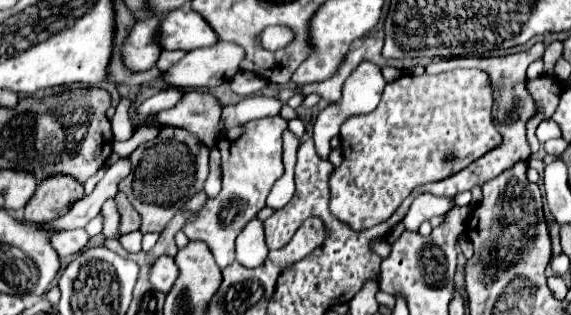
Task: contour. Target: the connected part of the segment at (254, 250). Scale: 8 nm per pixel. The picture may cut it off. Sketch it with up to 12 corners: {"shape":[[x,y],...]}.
{"shape":[[253,218],[237,236],[237,262],[265,262],[263,222]]}

